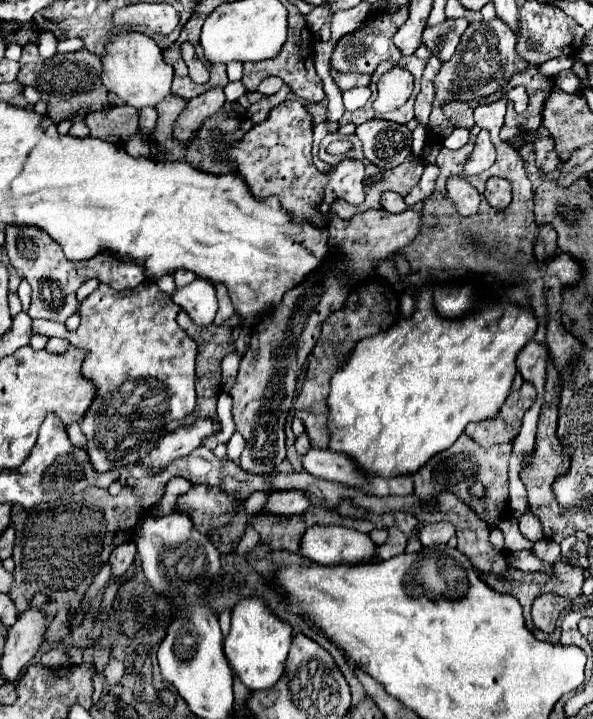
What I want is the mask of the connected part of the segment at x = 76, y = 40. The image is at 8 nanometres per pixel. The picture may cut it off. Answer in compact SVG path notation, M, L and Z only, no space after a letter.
M72 37L71 39L66 39L66 41L59 41L57 45L57 52L66 53L78 51L82 49L84 43L80 41L80 37Z

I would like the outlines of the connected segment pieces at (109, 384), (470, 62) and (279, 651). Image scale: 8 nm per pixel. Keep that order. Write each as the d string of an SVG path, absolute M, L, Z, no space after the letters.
M144 281L130 291L114 291L108 285L98 285L98 289L82 301L80 327L68 335L68 341L88 353L82 373L96 385L96 399L80 423L88 439L88 457L96 471L104 473L132 465L132 461L138 461L144 453L148 453L148 449L152 449L152 441L156 441L156 437L166 433L164 425L168 421L184 419L192 413L196 405L196 343L176 323L178 313L180 307L162 293L154 281Z
M494 19L490 23L486 23L486 21L476 23L476 25L470 23L460 39L460 45L456 47L456 53L452 55L450 61L442 63L440 73L434 79L436 97L432 103L428 129L434 135L438 135L440 139L446 139L456 127L452 125L450 119L444 117L444 113L442 113L444 103L484 99L484 97L504 89L508 85L508 81L512 79L512 75L526 71L526 67L528 67L528 61L524 61L516 53L516 35L512 31L508 31L508 25L504 25L504 21Z
M242 599L232 611L232 629L226 637L224 653L228 655L228 661L240 681L248 689L258 691L276 685L276 681L282 677L290 643L292 627L286 621L274 617L262 599Z

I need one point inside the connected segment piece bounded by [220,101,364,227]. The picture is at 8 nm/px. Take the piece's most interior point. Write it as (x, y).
(274, 158)

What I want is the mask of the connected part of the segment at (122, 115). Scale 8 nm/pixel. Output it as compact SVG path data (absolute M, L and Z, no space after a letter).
M130 105L88 113L84 121L90 127L92 137L120 145L124 145L128 137L138 131L138 113Z

